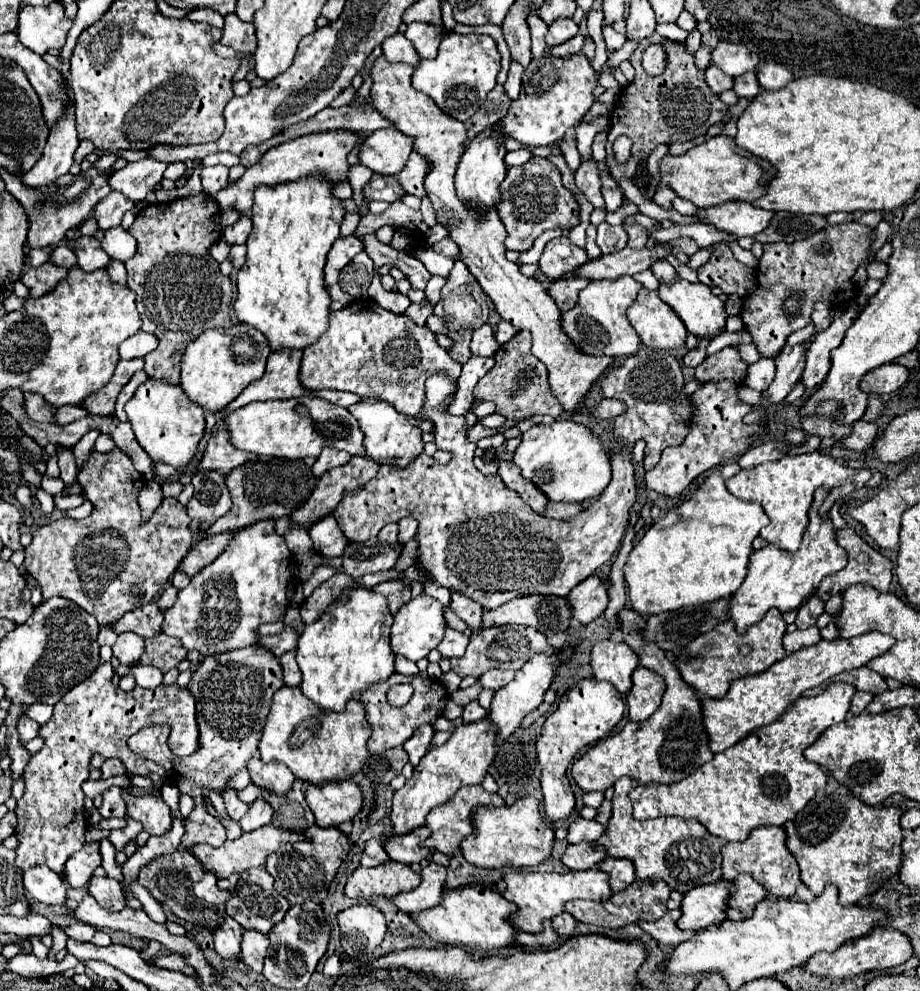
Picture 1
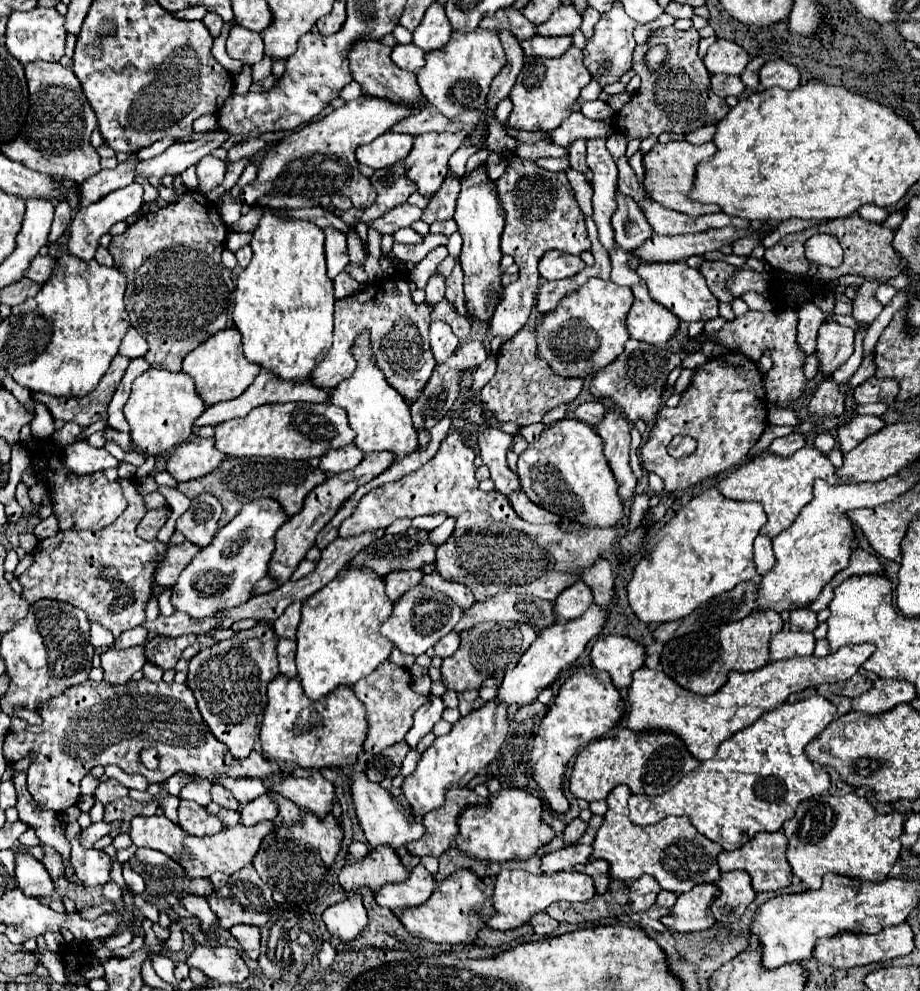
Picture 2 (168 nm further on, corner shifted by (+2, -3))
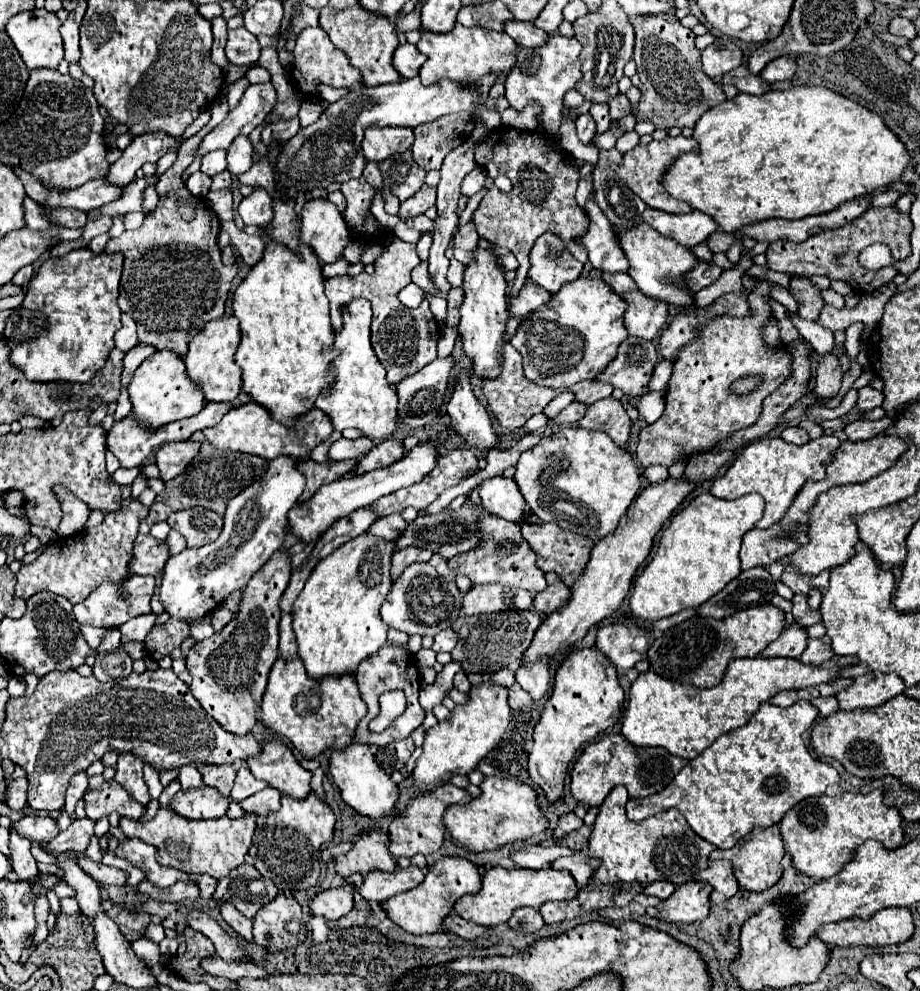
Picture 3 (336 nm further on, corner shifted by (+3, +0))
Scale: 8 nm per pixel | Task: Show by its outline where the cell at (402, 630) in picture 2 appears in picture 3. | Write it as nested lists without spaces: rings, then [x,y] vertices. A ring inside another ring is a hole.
[[[412,563],[402,575],[394,581],[386,601],[380,607],[382,621],[388,627],[404,631],[408,635],[436,635],[442,629],[448,629],[456,617],[460,617],[462,595],[454,581],[446,581],[432,569],[430,563]]]

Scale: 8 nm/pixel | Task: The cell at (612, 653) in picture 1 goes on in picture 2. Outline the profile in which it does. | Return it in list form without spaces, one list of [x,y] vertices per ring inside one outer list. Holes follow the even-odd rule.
[[[605,636],[591,648],[591,664],[599,672],[607,672],[615,688],[627,688],[631,674],[645,662],[645,648],[631,638]]]

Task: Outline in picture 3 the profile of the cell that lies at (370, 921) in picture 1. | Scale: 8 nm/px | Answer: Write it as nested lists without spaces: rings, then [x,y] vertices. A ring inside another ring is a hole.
[[[346,883],[340,887],[330,887],[322,893],[318,893],[312,901],[310,901],[310,911],[314,915],[322,915],[330,921],[340,919],[342,915],[350,913],[350,909],[354,907],[354,899],[352,899],[352,889],[354,885]]]

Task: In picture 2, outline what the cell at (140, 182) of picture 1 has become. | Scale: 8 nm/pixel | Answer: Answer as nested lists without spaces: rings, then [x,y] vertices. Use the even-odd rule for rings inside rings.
[[[211,132],[205,134],[199,140],[193,142],[175,142],[173,146],[169,146],[163,154],[139,162],[135,168],[135,176],[149,180],[149,178],[163,178],[167,174],[181,174],[187,166],[197,164],[203,156],[207,156],[209,152],[213,152],[215,148],[219,148],[229,136],[225,136],[225,132]]]

